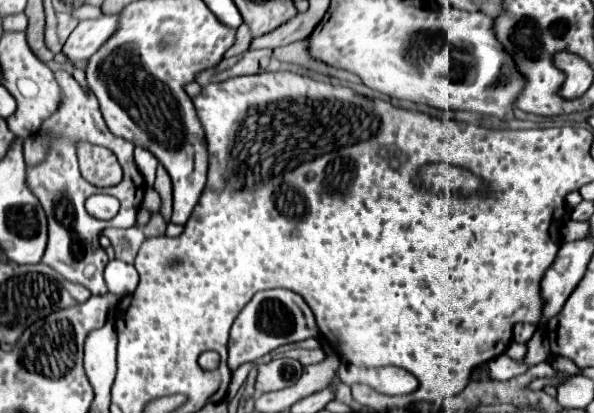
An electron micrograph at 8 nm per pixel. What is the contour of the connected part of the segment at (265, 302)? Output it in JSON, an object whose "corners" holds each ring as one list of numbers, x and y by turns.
{"corners":[[268,289,260,291,252,297,252,301,242,309,240,317,236,317,232,329,230,329,230,341,228,341,228,367,236,369,242,363,260,359,262,355,274,351,280,345,304,341,310,337,318,337,320,329,316,323,308,323,304,311,306,305,302,305,302,299,288,289]]}

